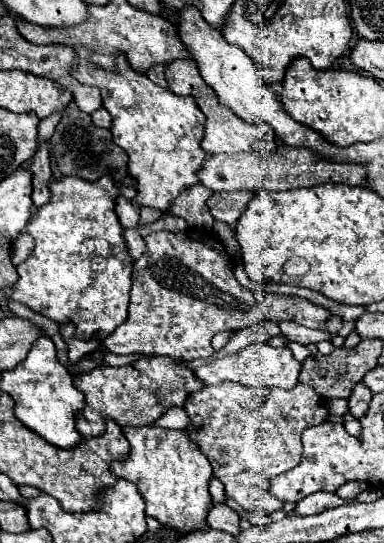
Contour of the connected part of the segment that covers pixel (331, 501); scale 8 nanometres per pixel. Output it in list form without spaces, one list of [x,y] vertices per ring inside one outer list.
[[[318,491],[318,493],[308,495],[306,499],[298,501],[294,513],[300,515],[300,517],[308,517],[308,515],[316,515],[316,513],[322,513],[326,509],[332,509],[332,507],[338,507],[338,505],[344,505],[344,503],[348,503],[348,501],[342,501],[336,493]]]

